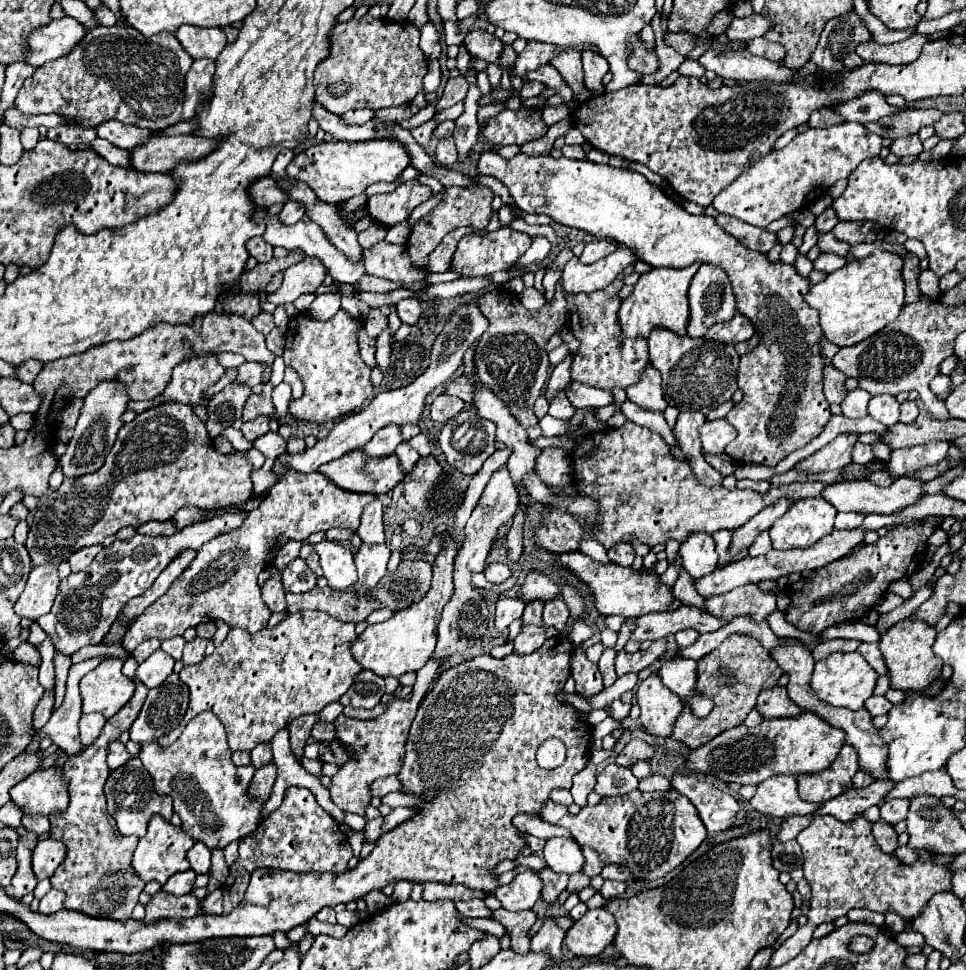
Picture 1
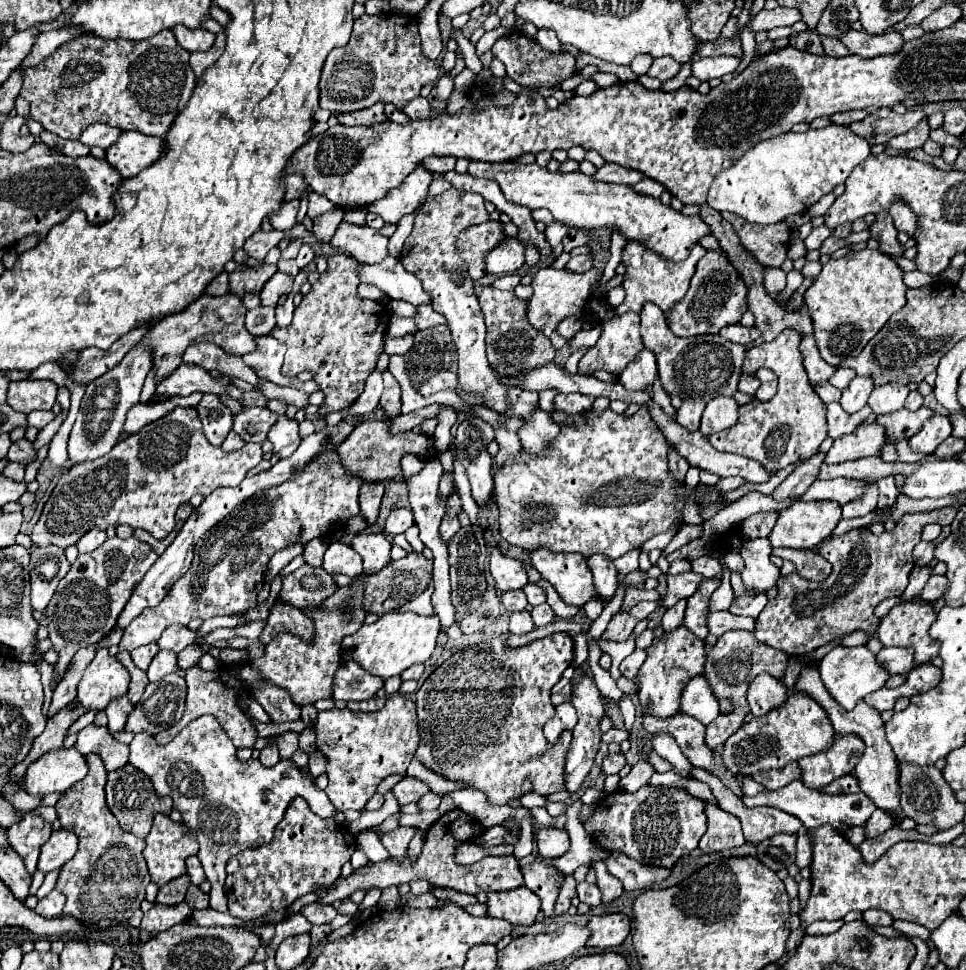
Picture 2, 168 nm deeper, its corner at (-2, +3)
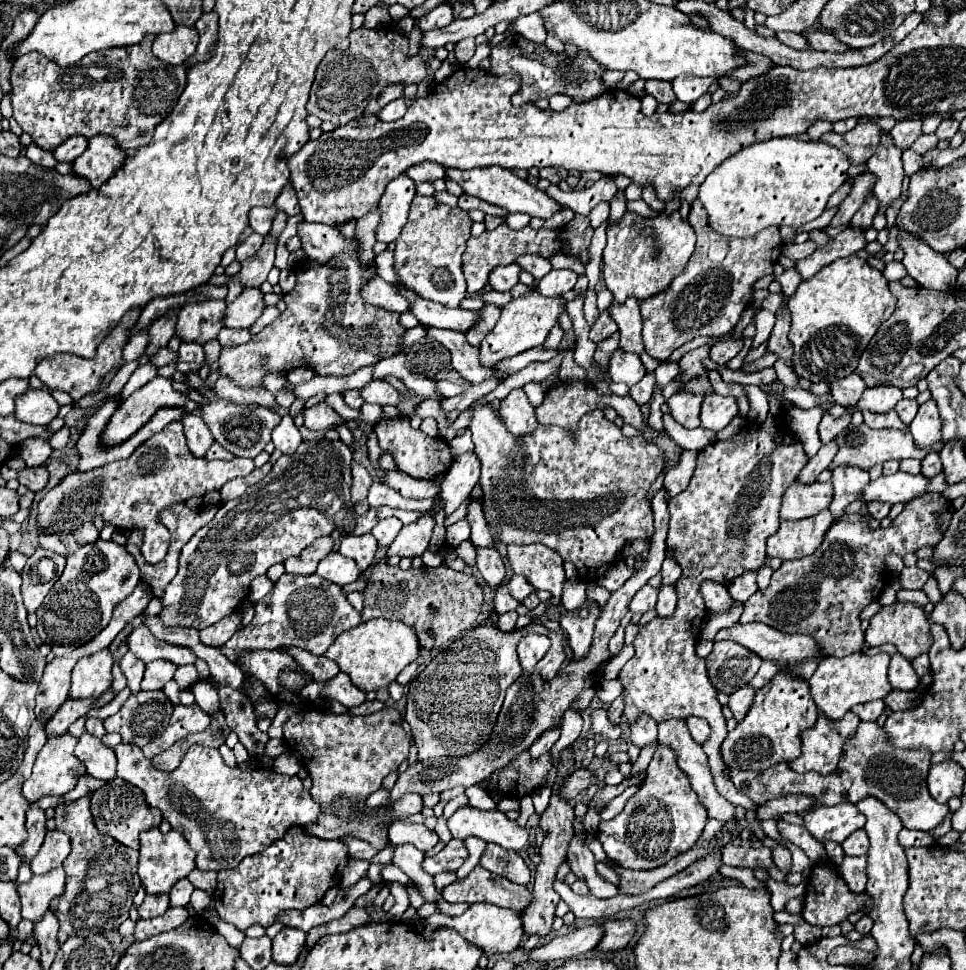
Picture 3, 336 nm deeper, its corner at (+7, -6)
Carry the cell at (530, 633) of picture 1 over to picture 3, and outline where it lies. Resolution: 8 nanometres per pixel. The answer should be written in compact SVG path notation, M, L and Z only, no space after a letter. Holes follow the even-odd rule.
M514 611L514 613L506 613L506 615L500 615L500 619L498 619L498 629L500 629L500 631L506 631L506 633L514 631L514 629L516 629L516 619L518 619L518 613L516 613L516 611Z

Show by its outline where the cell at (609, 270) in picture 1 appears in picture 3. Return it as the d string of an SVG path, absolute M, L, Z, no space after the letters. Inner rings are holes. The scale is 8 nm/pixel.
M532 287L524 297L512 299L508 305L502 307L502 317L498 319L492 333L486 335L480 345L482 365L496 365L498 361L502 361L506 357L518 355L532 347L540 347L564 311L566 311L564 297L546 297L536 287Z

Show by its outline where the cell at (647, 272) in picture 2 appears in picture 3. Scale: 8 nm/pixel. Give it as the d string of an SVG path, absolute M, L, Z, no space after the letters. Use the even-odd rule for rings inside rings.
M626 211L618 225L608 227L608 243L602 257L602 275L606 287L614 293L618 303L624 303L628 297L646 301L658 293L664 293L672 279L684 271L694 253L694 243L696 235L680 213L670 217L660 213L656 219L646 219Z

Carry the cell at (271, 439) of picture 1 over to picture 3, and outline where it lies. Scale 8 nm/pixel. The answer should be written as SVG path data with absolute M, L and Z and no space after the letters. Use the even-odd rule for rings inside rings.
M290 415L282 417L280 425L272 431L272 443L278 451L282 451L282 455L292 455L302 443L300 431L294 427L294 421Z

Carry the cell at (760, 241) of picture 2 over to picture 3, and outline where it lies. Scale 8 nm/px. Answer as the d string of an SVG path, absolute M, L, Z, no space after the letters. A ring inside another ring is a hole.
M698 199L692 203L688 223L696 231L698 241L696 251L686 265L686 273L678 275L666 293L640 303L644 319L642 339L646 345L646 353L660 361L666 361L674 349L692 341L698 335L722 337L730 333L752 299L752 285L760 277L774 273L774 265L782 251L778 227L764 229L762 233L746 239L734 239L716 233L708 225L708 213L702 211ZM716 255L724 257L718 259Z

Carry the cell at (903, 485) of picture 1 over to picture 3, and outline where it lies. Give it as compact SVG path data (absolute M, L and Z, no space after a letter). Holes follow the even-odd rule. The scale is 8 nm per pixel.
M798 481L790 485L782 497L782 519L804 519L818 515L820 511L828 509L832 503L834 489L830 483L812 483L812 485L800 485Z

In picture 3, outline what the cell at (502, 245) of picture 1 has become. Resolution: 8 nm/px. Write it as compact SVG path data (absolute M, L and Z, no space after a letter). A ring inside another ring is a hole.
M516 263L502 265L490 273L488 283L492 285L494 291L510 291L518 283L518 273L520 273L520 267Z

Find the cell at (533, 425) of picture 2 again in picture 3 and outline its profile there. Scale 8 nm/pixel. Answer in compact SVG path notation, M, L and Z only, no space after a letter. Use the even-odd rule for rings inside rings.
M522 389L510 391L510 395L502 401L502 421L514 437L524 437L536 431L538 421L534 415L534 407L530 405Z

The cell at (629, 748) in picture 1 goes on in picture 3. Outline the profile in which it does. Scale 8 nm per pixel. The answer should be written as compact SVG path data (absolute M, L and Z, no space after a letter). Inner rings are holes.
M576 769L568 781L564 781L564 787L562 787L562 797L572 801L580 791L592 787L596 783L596 775L590 771L590 769Z

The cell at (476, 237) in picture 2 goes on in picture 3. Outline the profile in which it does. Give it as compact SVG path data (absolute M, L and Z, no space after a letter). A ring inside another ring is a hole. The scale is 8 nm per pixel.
M502 223L494 231L484 231L478 237L470 237L468 243L466 243L466 251L462 255L462 261L464 261L462 269L464 269L466 283L468 283L468 293L474 295L474 293L482 291L484 285L488 283L490 269L494 269L498 265L510 265L510 263L516 261L518 255L534 253L534 255L550 257L552 253L560 253L560 251L562 251L562 237L560 237L560 233L552 233L548 229L534 231L532 227L526 227L522 231L514 231L506 223Z

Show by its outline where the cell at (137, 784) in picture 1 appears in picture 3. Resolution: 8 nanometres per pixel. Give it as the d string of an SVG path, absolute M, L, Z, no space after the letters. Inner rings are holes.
M116 777L116 779L108 781L106 785L102 785L100 789L96 789L90 799L92 799L90 811L92 811L92 817L94 817L98 831L112 835L118 843L122 843L130 849L138 849L140 831L146 831L150 827L158 827L162 821L162 813L158 809L152 809L146 805L144 793L120 777Z

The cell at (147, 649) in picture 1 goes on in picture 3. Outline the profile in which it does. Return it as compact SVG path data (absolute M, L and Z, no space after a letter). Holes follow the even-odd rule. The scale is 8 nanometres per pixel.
M128 651L120 661L120 669L128 679L128 687L132 689L132 693L138 693L140 691L140 681L142 681L142 675L144 675L144 663L138 661L138 657L134 657Z

